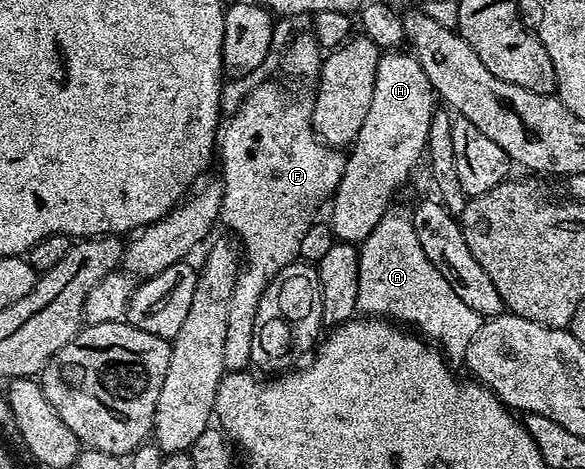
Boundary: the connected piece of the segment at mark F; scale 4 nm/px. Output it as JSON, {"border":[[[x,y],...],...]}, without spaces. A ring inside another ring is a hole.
{"border":[[[275,81],[257,84],[245,96],[233,117],[228,117],[219,136],[219,178],[223,183],[221,195],[220,223],[241,235],[240,247],[244,252],[244,267],[240,269],[231,293],[227,315],[227,336],[224,339],[223,362],[226,373],[240,372],[250,367],[254,359],[253,335],[255,314],[259,310],[259,298],[263,290],[283,270],[283,266],[294,263],[300,257],[303,234],[315,223],[313,216],[321,203],[328,201],[336,192],[343,178],[347,156],[344,151],[331,148],[313,130],[313,101],[301,96],[292,96],[287,89]]]}

